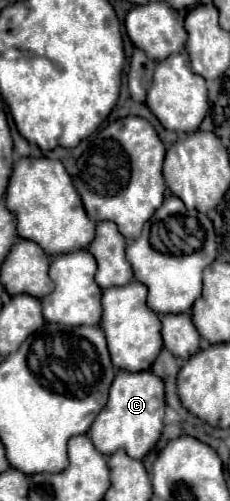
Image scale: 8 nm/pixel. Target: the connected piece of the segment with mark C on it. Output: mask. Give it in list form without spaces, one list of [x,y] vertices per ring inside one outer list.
[[[118,372],[112,386],[110,386],[110,396],[108,396],[108,404],[104,406],[104,410],[96,416],[96,420],[92,422],[88,436],[92,440],[92,444],[96,446],[98,452],[102,454],[114,454],[116,450],[126,450],[132,458],[144,458],[154,444],[160,438],[162,432],[162,420],[164,420],[164,382],[152,374],[152,372]]]

